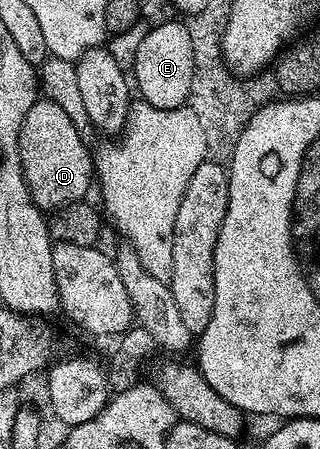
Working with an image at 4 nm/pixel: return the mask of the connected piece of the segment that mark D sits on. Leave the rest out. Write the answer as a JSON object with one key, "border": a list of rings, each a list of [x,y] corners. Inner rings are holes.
{"border":[[[41,97],[27,109],[17,138],[21,154],[21,168],[25,184],[29,186],[35,205],[42,212],[52,213],[65,203],[79,203],[86,198],[89,186],[95,183],[95,159],[90,144],[79,137],[71,117],[55,105],[55,101]]]}

